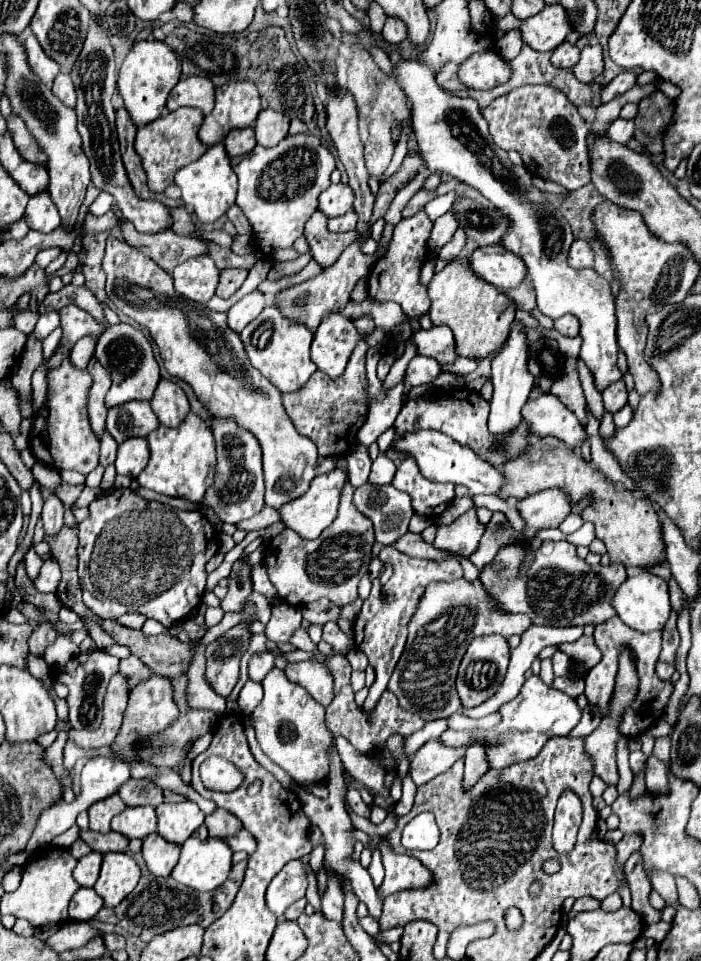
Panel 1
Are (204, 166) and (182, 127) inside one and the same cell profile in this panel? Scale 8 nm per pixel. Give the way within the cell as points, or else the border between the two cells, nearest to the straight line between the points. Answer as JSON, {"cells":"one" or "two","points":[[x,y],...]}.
{"cells":"two","points":[[174,183],[174,176],[178,168],[197,160],[206,152],[207,147]]}

